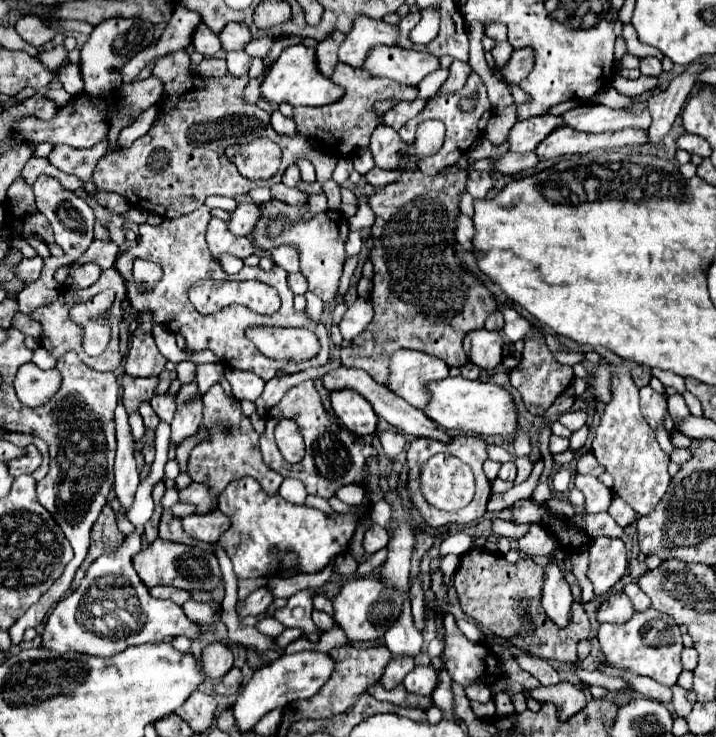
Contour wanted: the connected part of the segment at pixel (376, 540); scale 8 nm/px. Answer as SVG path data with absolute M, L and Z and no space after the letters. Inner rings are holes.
M373 524L372 527L366 531L366 535L364 535L364 541L362 541L364 551L366 551L368 555L370 555L370 553L376 553L387 545L389 538L388 531L384 527Z

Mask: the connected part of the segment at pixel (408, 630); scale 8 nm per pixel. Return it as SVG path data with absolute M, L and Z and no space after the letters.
M404 601L400 617L388 627L388 631L384 635L384 643L392 651L392 657L400 657L400 655L414 657L420 653L422 633L416 629L408 601Z

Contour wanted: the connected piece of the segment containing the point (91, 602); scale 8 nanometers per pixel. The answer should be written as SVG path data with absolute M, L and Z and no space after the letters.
M160 419L156 427L156 459L150 467L148 477L138 485L132 505L126 509L126 517L136 525L136 531L124 539L120 549L104 557L98 557L88 567L80 587L62 601L58 601L58 605L48 615L42 631L42 645L46 649L58 653L74 651L90 657L112 657L112 653L118 653L120 649L126 649L130 645L162 643L166 637L178 635L194 639L198 635L198 627L192 621L188 621L182 607L168 599L154 599L132 567L132 555L136 555L142 547L140 537L144 533L144 523L152 517L154 511L152 489L158 481L164 479L164 465L168 461L168 441L170 425Z

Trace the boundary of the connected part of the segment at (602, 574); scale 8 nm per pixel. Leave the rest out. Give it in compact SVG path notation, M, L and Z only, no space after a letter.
M596 537L592 541L588 579L592 581L596 595L606 593L626 573L626 567L628 559L622 539Z

